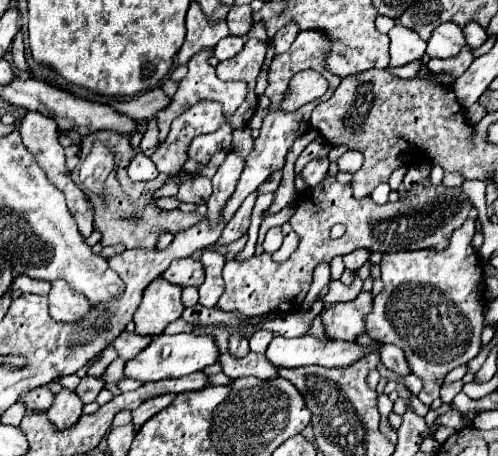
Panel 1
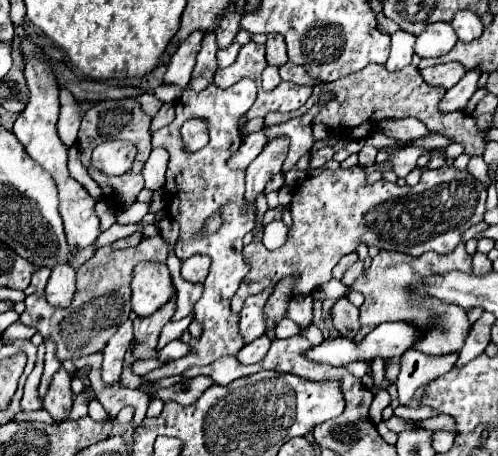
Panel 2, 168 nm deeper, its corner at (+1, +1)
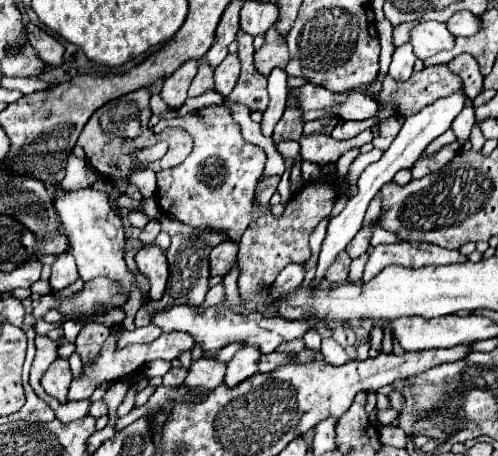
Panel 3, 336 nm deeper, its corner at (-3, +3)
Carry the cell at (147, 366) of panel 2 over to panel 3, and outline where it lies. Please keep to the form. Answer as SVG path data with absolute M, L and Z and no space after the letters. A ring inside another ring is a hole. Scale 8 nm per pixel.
M170 368L168 374L164 374L164 386L166 388L178 388L186 378L186 370L184 368Z

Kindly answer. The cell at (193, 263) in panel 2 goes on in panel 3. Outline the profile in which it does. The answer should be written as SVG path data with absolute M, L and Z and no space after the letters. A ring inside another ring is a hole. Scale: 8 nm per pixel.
M224 242L220 246L216 246L216 250L212 250L210 260L212 260L212 276L224 276L232 270L232 266L236 264L236 256L238 256L238 244L236 242Z

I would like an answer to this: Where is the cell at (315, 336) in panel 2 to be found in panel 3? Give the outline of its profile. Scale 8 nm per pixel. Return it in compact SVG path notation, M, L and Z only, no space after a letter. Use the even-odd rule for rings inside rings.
M334 338L324 340L324 342L322 342L320 352L322 352L322 356L324 356L324 362L326 362L326 364L340 366L340 364L348 362L348 356L346 356L344 348L342 348L342 346L340 346L340 344L338 344Z

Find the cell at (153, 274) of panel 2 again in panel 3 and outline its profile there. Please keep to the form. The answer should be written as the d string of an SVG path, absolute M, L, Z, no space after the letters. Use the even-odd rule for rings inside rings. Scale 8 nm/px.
M144 246L136 254L138 270L150 278L150 300L158 300L166 288L168 262L164 250L158 246Z

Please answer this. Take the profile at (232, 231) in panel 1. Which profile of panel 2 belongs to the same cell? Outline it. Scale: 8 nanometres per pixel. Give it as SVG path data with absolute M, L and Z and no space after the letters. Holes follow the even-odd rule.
M276 138L246 168L246 192L244 192L244 204L246 206L254 206L256 204L256 196L260 192L264 192L266 182L276 172L280 172L280 166L284 162L286 152L288 152L288 140Z

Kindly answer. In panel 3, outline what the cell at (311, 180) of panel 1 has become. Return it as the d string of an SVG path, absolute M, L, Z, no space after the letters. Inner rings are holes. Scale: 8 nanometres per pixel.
M366 128L358 136L354 136L352 140L340 140L340 142L328 134L302 134L298 140L300 142L300 156L302 156L302 160L310 160L314 164L324 166L324 164L336 162L350 148L372 142L372 138L374 138L372 128Z

